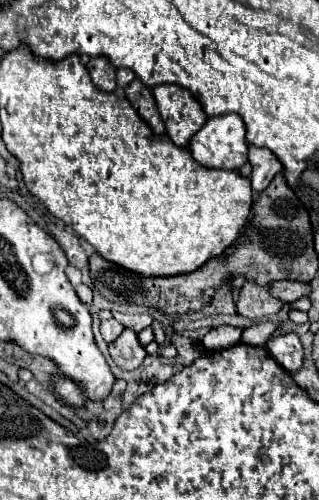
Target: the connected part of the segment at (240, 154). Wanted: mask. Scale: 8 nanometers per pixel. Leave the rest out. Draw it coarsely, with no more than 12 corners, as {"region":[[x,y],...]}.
{"region":[[238,114],[208,118],[188,150],[206,168],[248,160]]}

